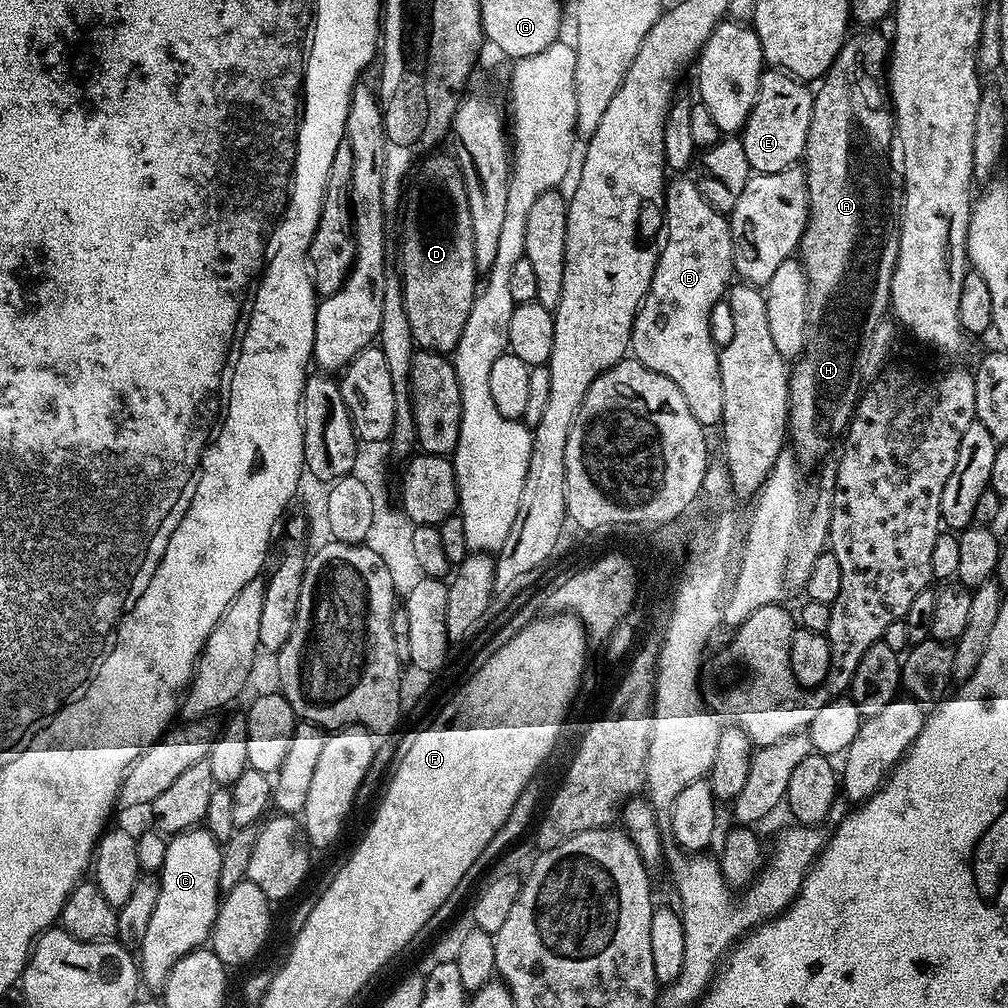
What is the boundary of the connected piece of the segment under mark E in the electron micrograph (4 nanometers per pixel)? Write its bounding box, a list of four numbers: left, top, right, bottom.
[742,67,813,174]

